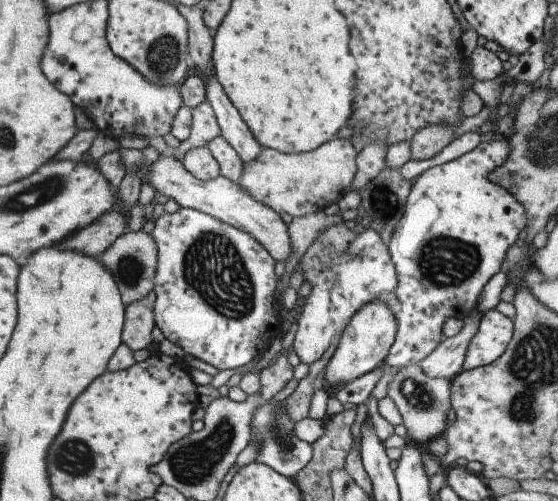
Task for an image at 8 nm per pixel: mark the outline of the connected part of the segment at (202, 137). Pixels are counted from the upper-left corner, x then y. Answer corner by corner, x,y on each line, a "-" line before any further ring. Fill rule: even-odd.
203,101
190,109
191,125
189,137
184,142
179,142
179,146
173,148
172,158
178,162
181,161
181,157
196,147
206,147
209,141
213,141
215,137
220,136
220,129
217,125
213,110
207,101

